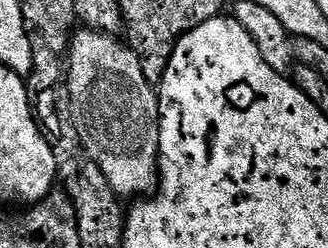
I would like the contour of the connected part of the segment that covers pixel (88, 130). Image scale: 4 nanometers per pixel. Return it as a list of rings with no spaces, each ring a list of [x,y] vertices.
[[[79,29],[72,34],[71,52],[67,55],[69,93],[71,94],[71,112],[73,113],[75,128],[81,137],[81,141],[85,145],[85,149],[89,153],[89,157],[93,157],[93,161],[97,161],[97,165],[101,169],[101,173],[105,173],[105,177],[109,181],[109,185],[112,189],[115,190],[115,194],[120,197],[126,197],[126,195],[139,195],[135,197],[143,197],[146,196],[157,183],[157,172],[159,170],[159,96],[156,88],[145,77],[145,73],[141,69],[141,61],[139,60],[138,55],[131,50],[130,46],[128,46],[126,42],[118,43],[119,41],[120,40],[116,38],[116,36],[102,35],[100,31]]]

